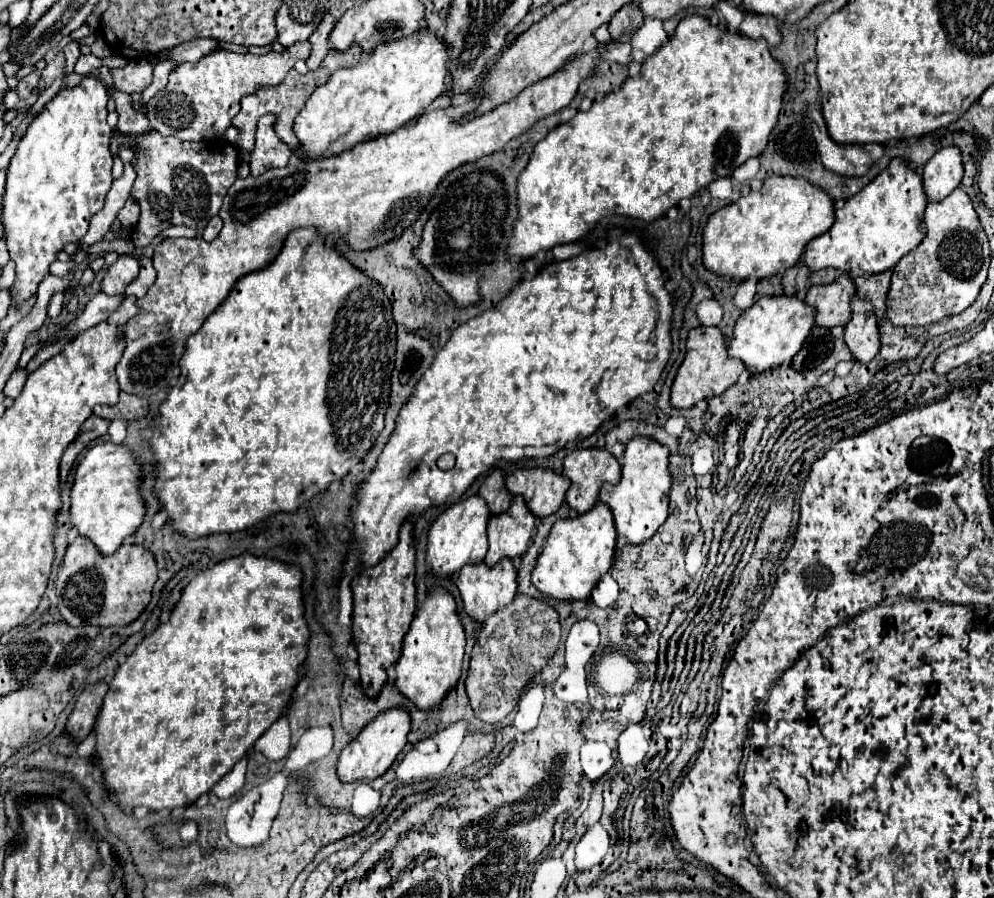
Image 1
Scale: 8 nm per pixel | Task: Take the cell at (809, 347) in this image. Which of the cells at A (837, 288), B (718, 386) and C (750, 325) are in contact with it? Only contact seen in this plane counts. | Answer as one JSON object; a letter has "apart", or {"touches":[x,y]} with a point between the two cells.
{"A":{"touches":[822,326]},"B":"apart","C":{"touches":[802,344]}}

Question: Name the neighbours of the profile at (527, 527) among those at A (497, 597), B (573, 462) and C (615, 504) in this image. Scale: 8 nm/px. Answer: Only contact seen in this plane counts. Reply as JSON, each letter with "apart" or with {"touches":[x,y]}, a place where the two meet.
{"A":{"touches":[498,562]},"B":"apart","C":"apart"}

